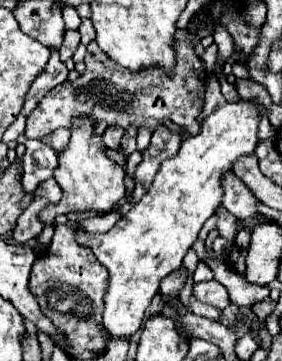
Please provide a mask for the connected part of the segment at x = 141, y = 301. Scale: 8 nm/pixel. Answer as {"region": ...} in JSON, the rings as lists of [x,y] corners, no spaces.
{"region":[[[240,100],[240,102],[226,102],[224,106],[218,106],[208,118],[202,120],[200,134],[182,140],[178,154],[162,162],[148,192],[142,196],[138,204],[130,208],[126,216],[122,216],[114,224],[112,230],[108,230],[106,234],[92,234],[84,230],[76,232],[78,244],[90,248],[98,258],[98,262],[108,270],[108,288],[104,294],[102,324],[112,338],[118,338],[118,340],[130,338],[140,330],[144,312],[150,306],[152,298],[158,294],[160,280],[182,266],[182,258],[186,256],[190,246],[196,242],[202,224],[212,216],[216,206],[222,202],[222,186],[220,186],[222,174],[226,170],[232,170],[232,164],[240,156],[254,152],[254,146],[258,144],[258,138],[256,138],[258,118],[260,118],[260,110],[256,108],[256,102]]]}

